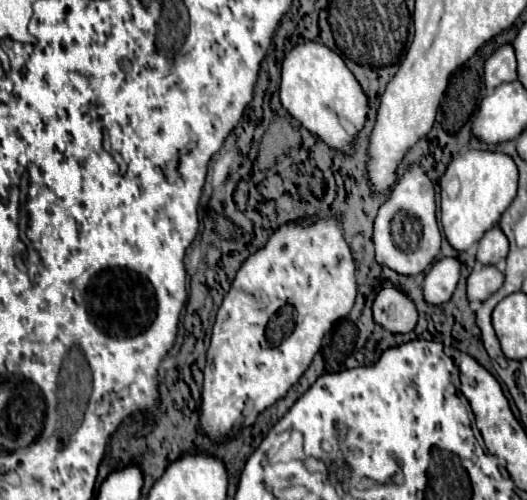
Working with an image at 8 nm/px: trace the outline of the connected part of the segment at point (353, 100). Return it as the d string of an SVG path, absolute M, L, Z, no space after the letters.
M303 42L303 44L297 44L285 56L285 60L281 64L279 96L281 96L283 108L287 108L287 112L293 118L297 118L309 132L319 134L331 148L337 148L339 152L345 152L345 154L353 152L353 140L355 140L357 132L365 126L367 110L369 108L367 108L367 96L363 94L359 82L355 80L355 76L345 66L345 62L341 60L339 54L335 54L325 44L319 44L319 42Z

